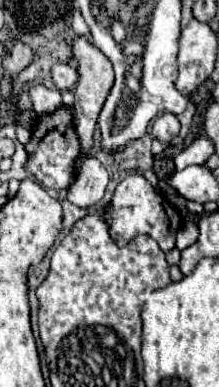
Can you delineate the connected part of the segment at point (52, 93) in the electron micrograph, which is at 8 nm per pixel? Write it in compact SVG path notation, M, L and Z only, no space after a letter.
M33 86L31 88L31 102L33 102L33 110L35 110L37 116L49 114L63 104L61 94L57 90L47 90L43 86Z

